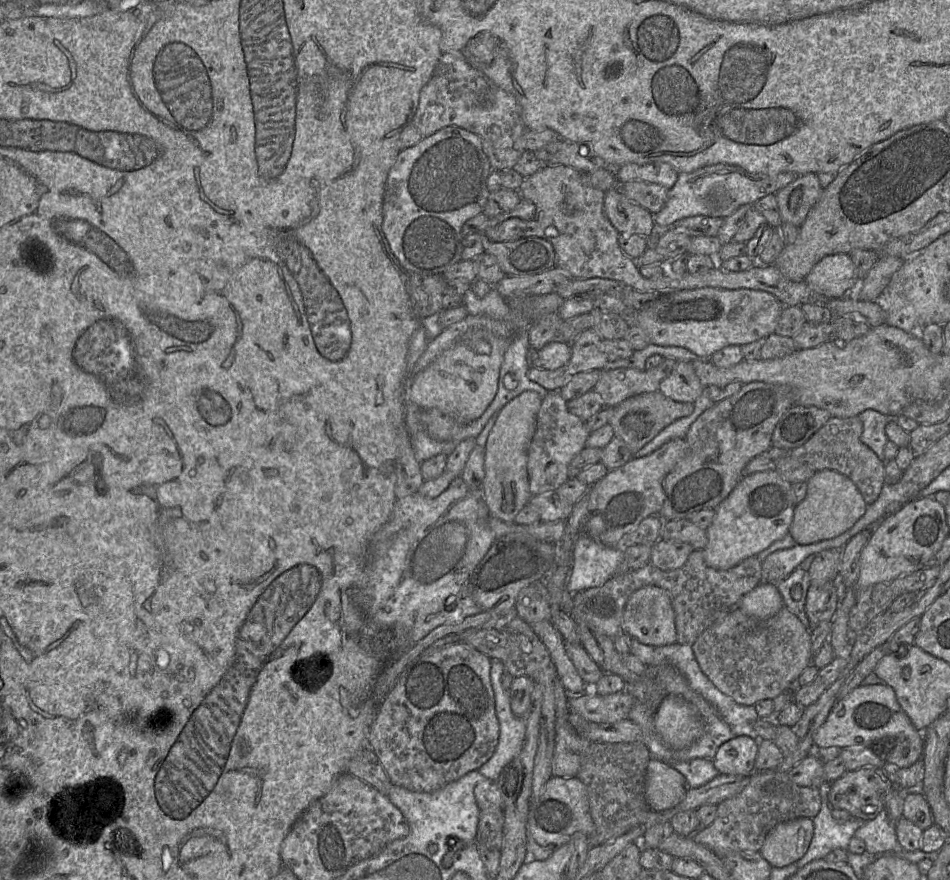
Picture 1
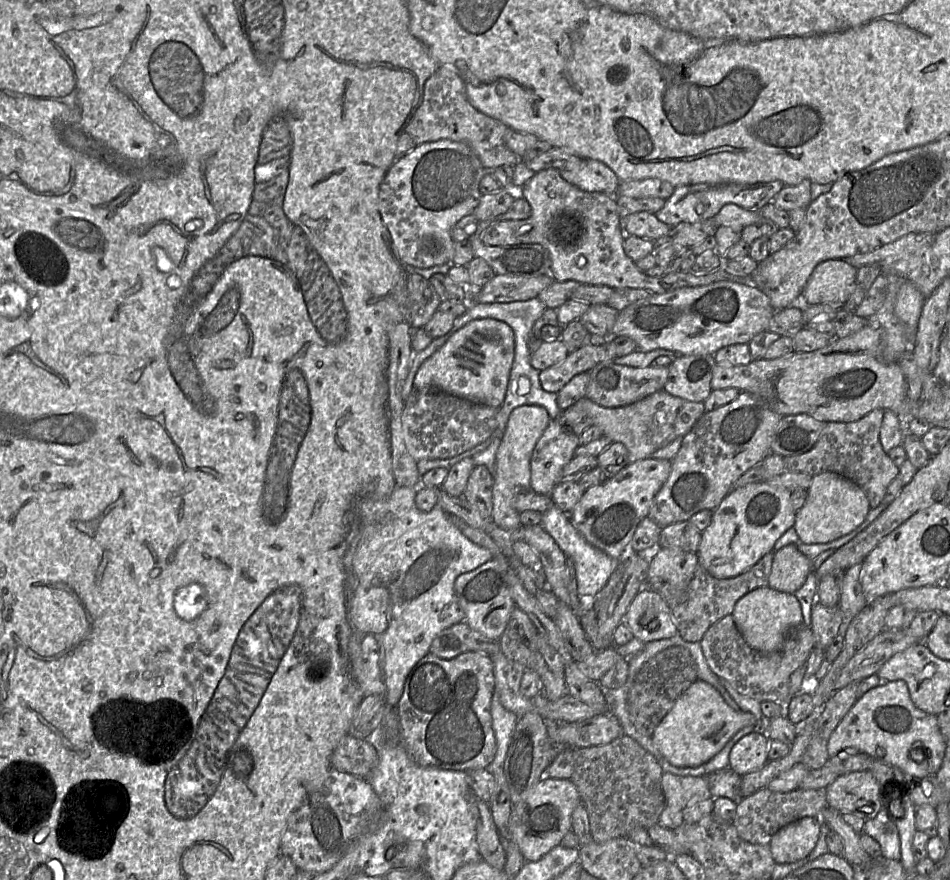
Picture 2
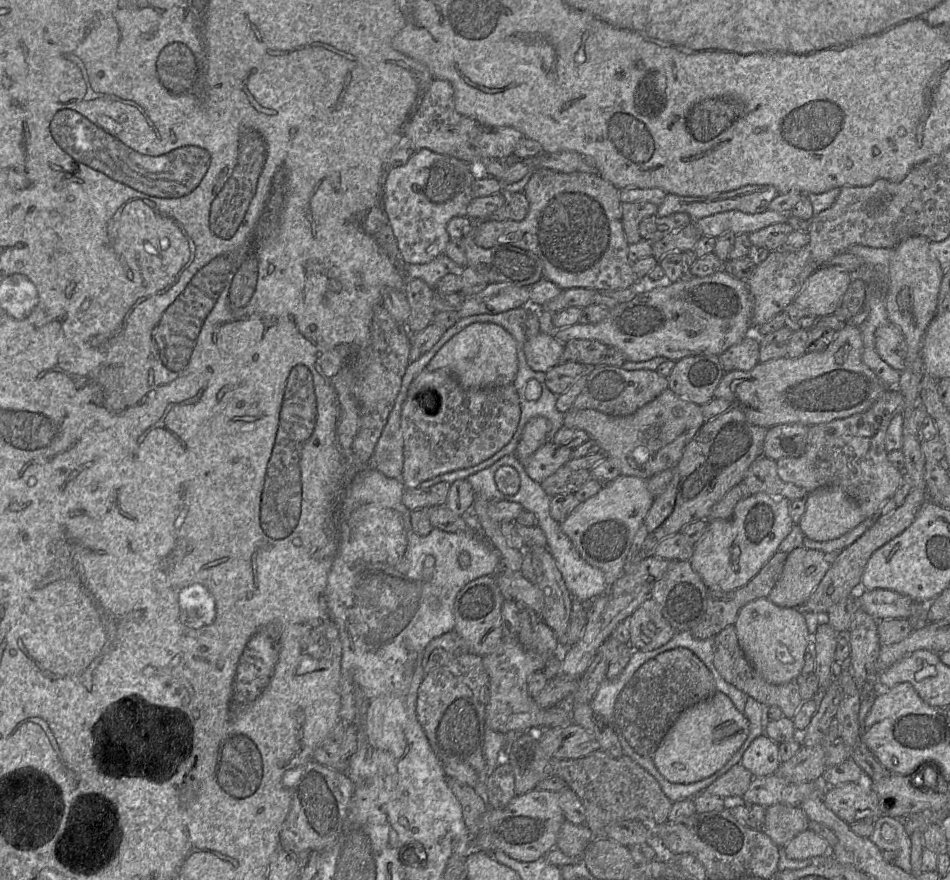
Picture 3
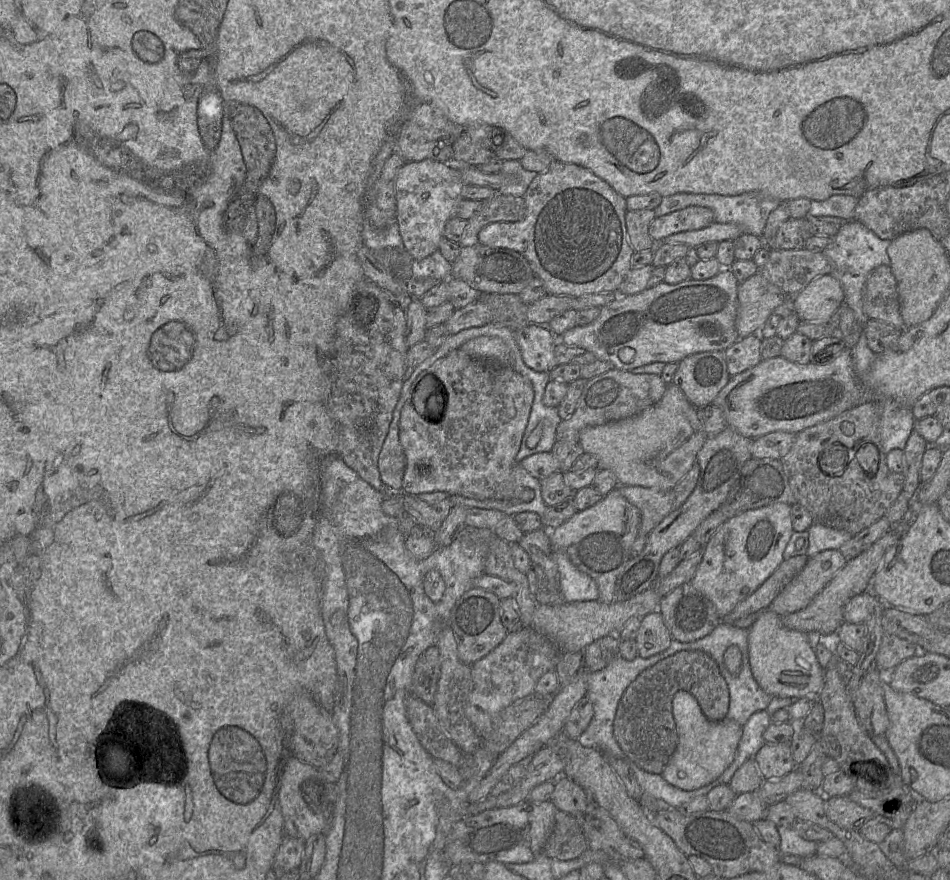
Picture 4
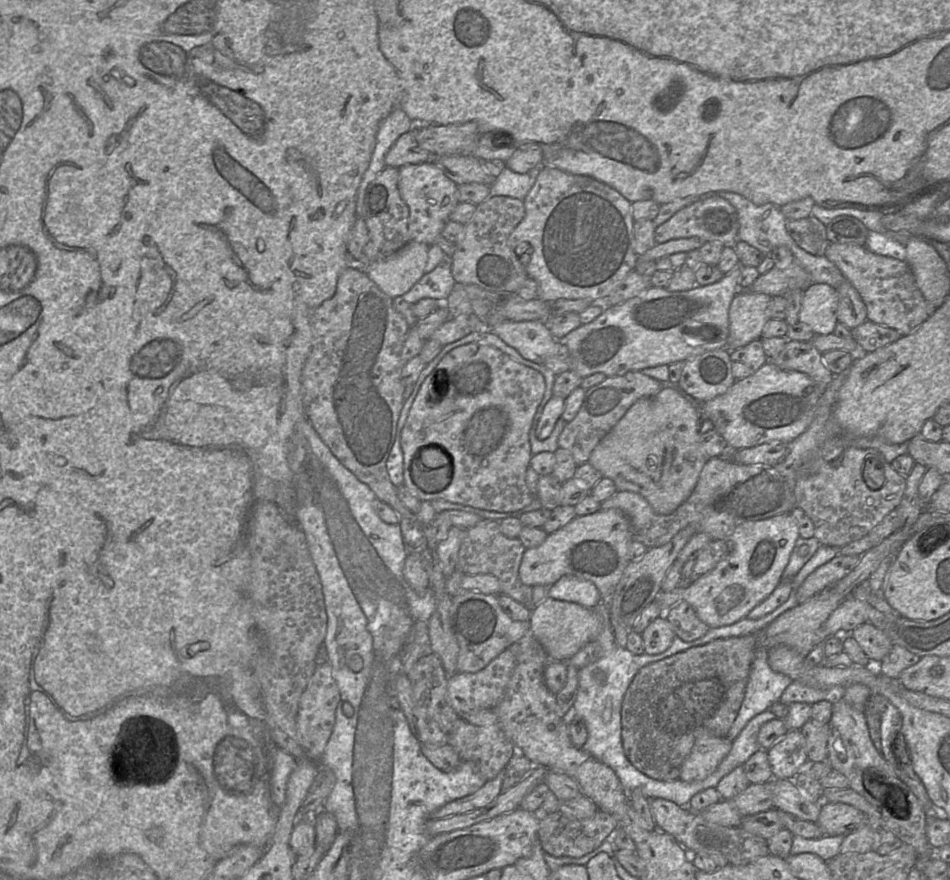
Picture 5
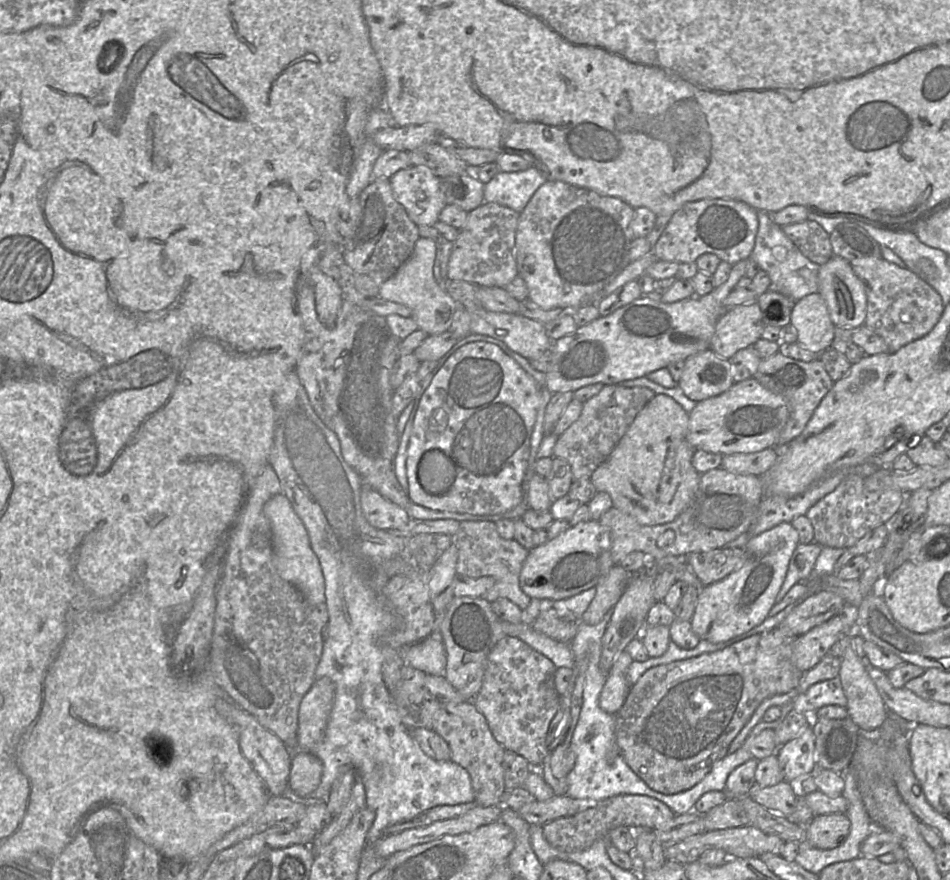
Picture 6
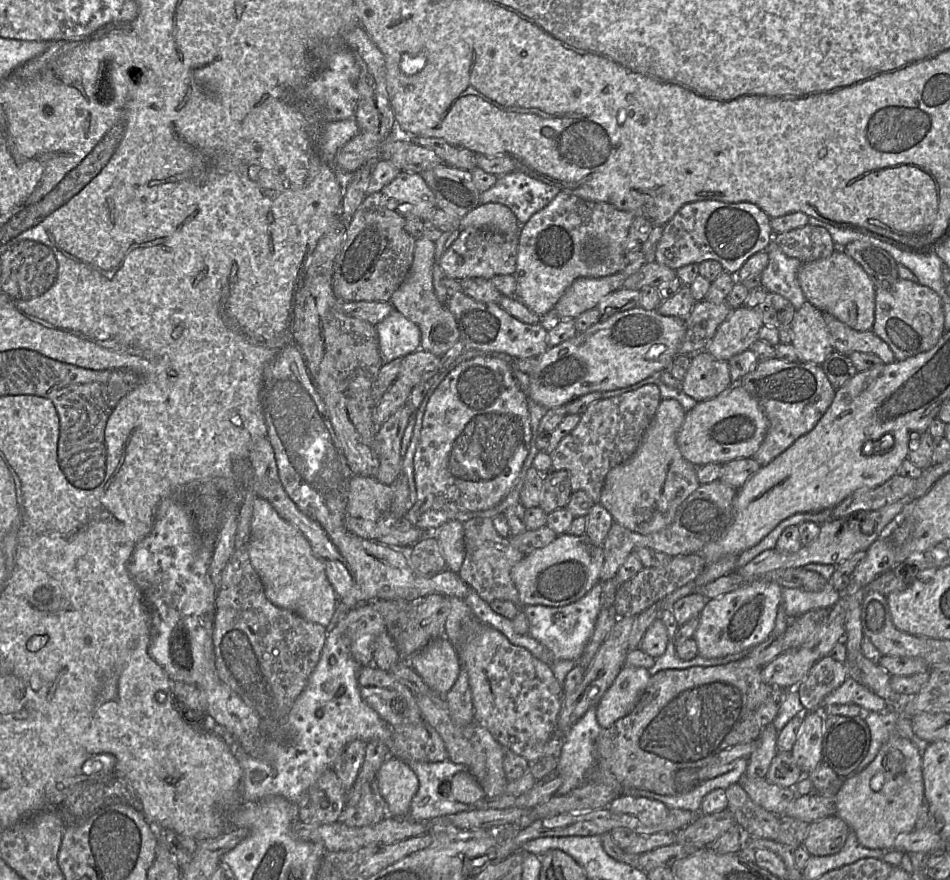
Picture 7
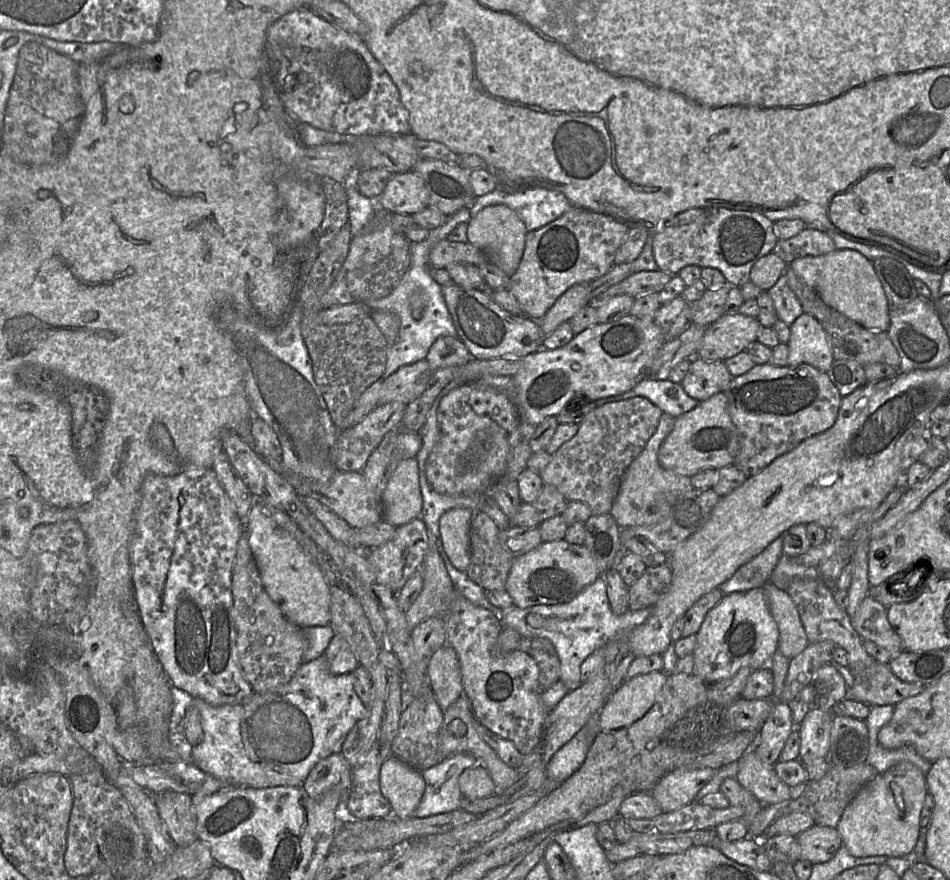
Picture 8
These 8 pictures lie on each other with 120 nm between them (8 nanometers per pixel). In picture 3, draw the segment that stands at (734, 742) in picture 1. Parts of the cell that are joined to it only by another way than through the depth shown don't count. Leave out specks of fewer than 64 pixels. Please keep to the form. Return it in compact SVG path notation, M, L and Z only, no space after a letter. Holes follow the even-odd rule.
M767 735L759 736L752 741L744 752L740 763L754 777L775 774L782 763L779 758L779 744Z

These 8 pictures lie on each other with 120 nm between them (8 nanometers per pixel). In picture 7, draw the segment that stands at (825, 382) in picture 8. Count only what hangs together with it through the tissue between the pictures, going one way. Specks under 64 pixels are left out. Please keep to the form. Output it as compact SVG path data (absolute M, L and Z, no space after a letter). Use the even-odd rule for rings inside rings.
M776 357L759 361L734 384L741 385L758 402L768 420L765 437L752 456L761 467L815 427L831 405L836 391L820 365L811 362L784 362Z

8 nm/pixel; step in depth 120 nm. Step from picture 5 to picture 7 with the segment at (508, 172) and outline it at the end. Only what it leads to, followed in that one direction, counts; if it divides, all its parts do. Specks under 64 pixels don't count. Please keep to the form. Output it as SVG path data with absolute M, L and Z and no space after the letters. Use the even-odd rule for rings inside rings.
M518 169L498 176L496 183L480 193L480 203L501 203L512 210L521 225L548 205L561 190Z

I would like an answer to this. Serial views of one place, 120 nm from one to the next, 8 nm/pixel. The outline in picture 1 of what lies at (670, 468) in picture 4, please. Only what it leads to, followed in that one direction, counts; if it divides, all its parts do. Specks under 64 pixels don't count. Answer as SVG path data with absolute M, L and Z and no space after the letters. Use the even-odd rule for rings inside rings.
M657 390L633 396L614 407L607 408L609 408L608 424L613 428L614 435L622 439L635 456L665 427L680 418L689 416L694 410L694 404L674 401Z

